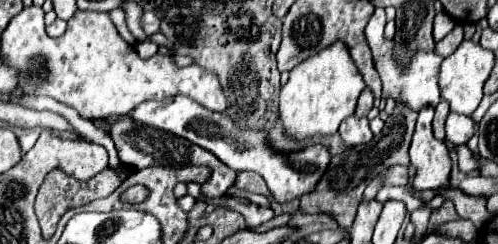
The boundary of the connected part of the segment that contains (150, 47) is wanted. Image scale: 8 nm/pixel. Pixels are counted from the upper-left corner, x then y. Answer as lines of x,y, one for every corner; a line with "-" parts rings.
139,42
135,50
142,59
148,59
158,52
158,45
153,42

